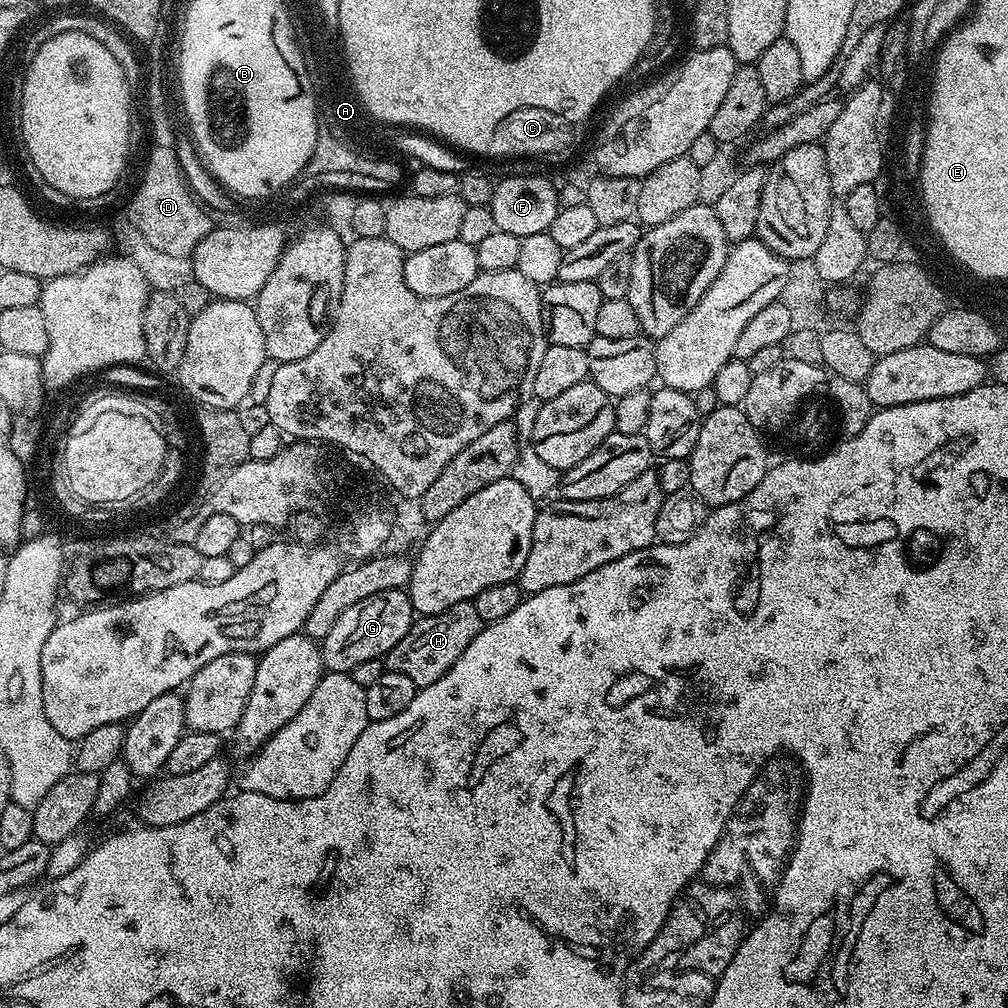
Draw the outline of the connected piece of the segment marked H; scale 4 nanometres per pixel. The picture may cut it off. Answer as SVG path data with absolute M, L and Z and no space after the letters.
M473 601L458 602L458 606L450 606L450 610L442 610L438 614L420 616L413 619L410 630L398 646L390 649L384 657L384 666L387 671L401 672L410 678L410 682L416 684L417 689L430 686L438 682L462 658L462 650L478 638L478 634L484 629L485 622L478 618L478 610Z

